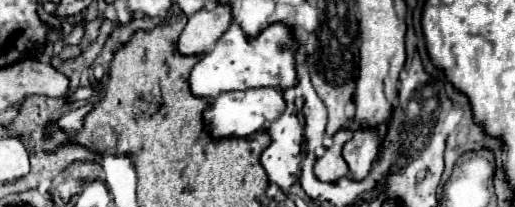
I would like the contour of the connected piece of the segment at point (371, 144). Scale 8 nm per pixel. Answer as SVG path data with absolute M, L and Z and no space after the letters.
M357 127L353 131L353 139L345 145L343 157L353 173L353 179L361 181L367 177L373 159L379 153L381 147L381 133L379 129L361 129Z

